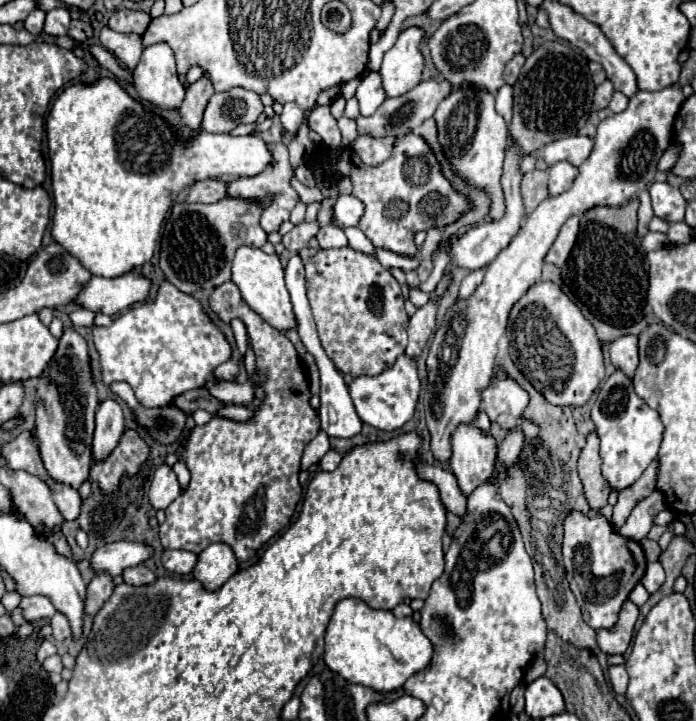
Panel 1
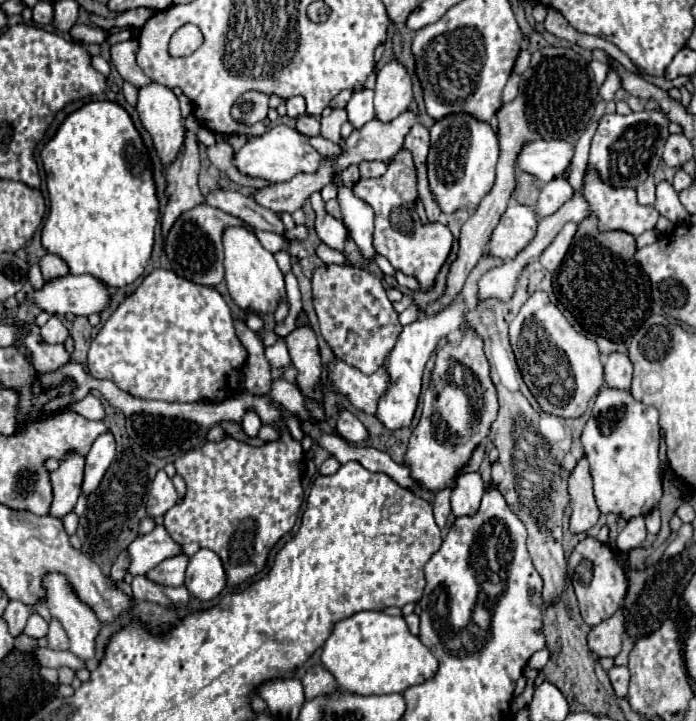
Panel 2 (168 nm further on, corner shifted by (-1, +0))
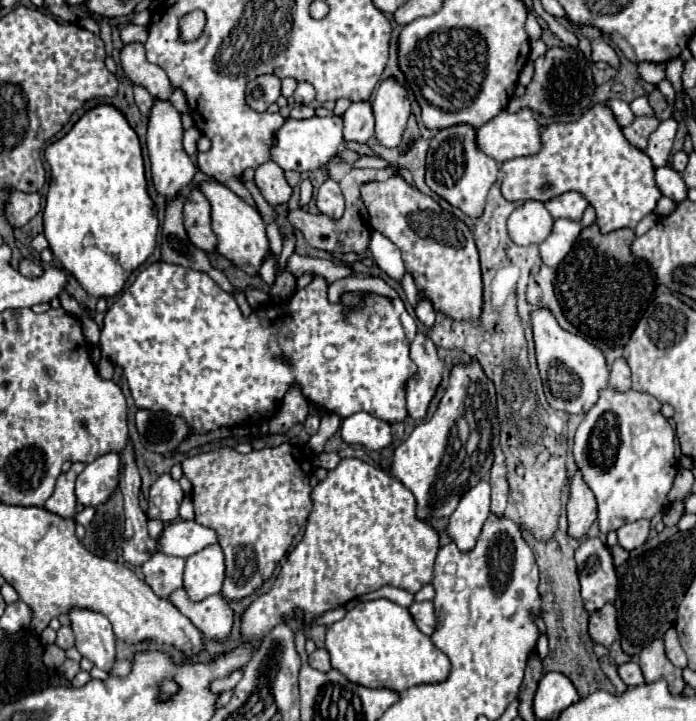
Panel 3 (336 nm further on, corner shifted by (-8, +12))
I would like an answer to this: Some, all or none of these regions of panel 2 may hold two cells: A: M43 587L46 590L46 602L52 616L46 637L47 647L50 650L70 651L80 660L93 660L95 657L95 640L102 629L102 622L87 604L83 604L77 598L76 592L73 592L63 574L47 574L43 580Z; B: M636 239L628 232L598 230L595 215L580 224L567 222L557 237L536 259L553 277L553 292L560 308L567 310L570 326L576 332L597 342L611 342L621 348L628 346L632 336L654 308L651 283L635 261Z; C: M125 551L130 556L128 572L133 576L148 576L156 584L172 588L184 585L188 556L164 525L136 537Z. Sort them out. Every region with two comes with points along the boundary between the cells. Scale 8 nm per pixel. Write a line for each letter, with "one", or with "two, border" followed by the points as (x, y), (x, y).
A: two, border (52, 618), (54, 617), (58, 621), (66, 633), (70, 650)
B: two, border (578, 224), (564, 254), (564, 258), (552, 273)
C: two, border (183, 553), (163, 559), (143, 574)

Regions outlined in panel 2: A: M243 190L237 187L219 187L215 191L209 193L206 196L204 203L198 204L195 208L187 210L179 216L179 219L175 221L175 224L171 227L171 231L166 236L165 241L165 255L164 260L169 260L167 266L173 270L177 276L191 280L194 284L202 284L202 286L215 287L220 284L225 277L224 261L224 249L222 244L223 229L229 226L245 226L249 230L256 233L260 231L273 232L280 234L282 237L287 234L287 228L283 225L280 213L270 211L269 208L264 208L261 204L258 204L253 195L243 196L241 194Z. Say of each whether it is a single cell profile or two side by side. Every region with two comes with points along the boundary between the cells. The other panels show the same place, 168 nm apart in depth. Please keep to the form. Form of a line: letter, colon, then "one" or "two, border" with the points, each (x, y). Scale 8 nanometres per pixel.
A: two, border (205, 202), (238, 217), (252, 229)

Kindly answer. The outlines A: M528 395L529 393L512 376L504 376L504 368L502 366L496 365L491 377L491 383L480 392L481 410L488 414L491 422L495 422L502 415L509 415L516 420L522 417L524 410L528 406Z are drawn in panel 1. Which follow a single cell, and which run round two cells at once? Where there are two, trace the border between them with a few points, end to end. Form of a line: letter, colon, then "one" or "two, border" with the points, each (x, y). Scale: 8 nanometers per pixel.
A: one

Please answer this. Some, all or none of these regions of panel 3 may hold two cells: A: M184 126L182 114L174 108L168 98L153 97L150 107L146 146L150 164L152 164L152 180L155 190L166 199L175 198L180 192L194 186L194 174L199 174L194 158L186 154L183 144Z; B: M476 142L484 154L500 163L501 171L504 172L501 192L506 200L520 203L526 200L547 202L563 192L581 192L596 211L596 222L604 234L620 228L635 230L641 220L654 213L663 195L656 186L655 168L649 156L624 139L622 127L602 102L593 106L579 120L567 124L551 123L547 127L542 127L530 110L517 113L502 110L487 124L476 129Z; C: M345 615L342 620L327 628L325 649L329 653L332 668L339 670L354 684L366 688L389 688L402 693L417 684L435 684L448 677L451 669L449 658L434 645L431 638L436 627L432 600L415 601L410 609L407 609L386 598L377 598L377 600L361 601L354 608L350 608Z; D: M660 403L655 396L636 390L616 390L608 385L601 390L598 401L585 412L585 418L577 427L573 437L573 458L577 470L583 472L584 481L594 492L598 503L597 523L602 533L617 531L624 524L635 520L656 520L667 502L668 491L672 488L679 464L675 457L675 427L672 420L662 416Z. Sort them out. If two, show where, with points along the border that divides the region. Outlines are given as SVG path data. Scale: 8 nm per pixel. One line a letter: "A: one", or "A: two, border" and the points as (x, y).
A: one
B: two, border (543, 127), (541, 136), (542, 146), (539, 151), (534, 155), (508, 159), (500, 164)
C: two, border (409, 609), (413, 622), (430, 636)
D: one

